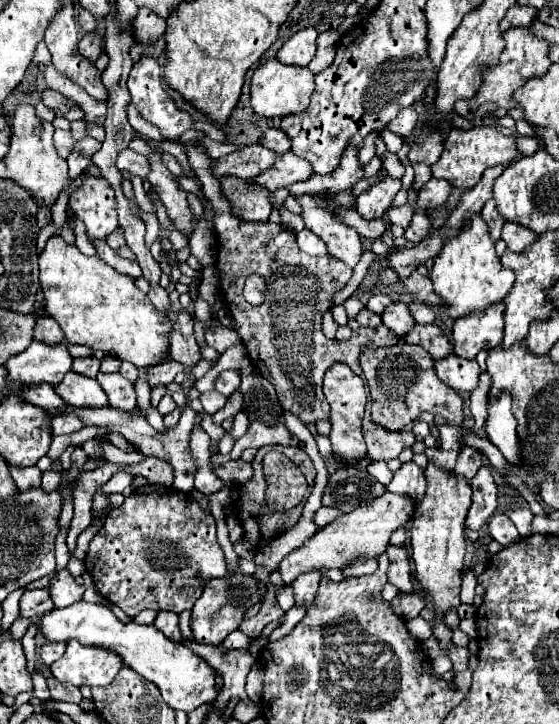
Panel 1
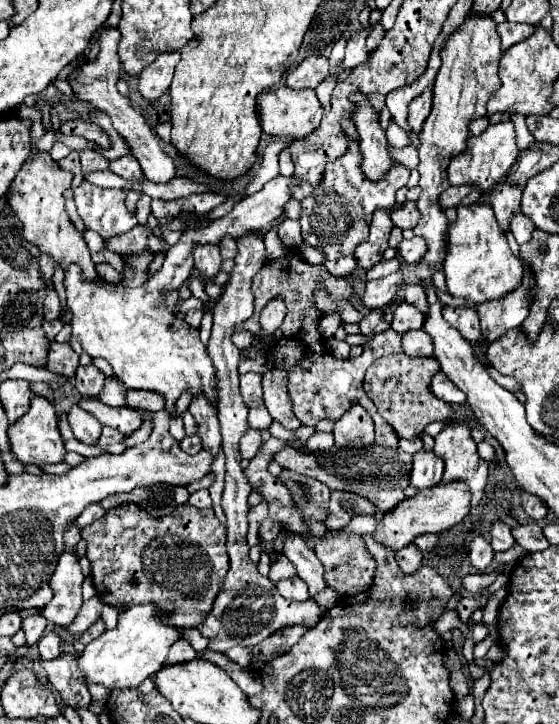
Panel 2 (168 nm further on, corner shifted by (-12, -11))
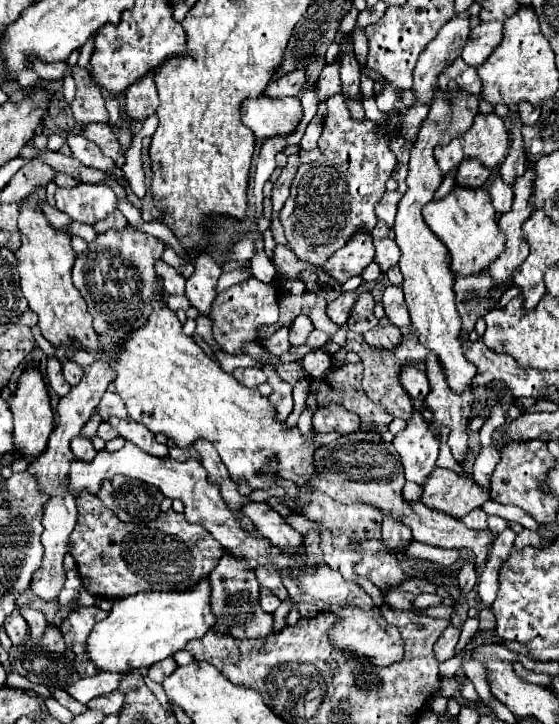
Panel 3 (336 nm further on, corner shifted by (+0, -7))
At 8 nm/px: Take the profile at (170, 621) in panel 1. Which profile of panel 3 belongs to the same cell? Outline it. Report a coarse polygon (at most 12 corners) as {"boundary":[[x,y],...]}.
{"boundary":[[174,657],[162,659],[148,669],[148,677],[162,683],[178,665]]}

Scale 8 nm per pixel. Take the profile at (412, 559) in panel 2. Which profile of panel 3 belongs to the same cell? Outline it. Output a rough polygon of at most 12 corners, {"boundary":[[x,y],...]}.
{"boundary":[[384,515],[384,547],[402,551],[412,541],[412,531]]}

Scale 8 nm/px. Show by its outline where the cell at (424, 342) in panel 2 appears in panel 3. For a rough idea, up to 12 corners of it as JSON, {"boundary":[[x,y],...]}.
{"boundary":[[394,325],[374,327],[364,333],[372,347],[396,349],[400,329]]}

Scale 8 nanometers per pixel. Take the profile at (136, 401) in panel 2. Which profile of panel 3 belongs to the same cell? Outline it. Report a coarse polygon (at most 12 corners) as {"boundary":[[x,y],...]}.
{"boundary":[[106,393],[98,403],[102,421],[128,415],[120,395]]}

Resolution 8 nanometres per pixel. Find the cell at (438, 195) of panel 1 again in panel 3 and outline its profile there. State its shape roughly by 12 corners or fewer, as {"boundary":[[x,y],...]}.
{"boundary":[[476,159],[460,163],[454,185],[478,189],[490,169]]}

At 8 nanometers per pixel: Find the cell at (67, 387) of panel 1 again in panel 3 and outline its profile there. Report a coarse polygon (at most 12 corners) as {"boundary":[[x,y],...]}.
{"boundary":[[110,417],[108,423],[130,443],[158,457],[168,447],[134,419]]}

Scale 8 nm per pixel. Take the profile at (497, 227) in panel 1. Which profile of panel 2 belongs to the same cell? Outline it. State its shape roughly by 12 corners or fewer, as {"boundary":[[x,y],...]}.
{"boundary":[[500,181],[490,205],[504,231],[520,209],[524,187]]}

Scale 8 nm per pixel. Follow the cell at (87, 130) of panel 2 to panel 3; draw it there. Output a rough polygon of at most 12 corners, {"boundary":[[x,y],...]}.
{"boundary":[[88,123],[80,131],[84,139],[96,143],[118,167],[124,153],[106,123]]}

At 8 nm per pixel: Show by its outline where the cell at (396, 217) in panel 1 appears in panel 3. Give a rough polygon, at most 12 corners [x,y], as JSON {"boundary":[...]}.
{"boundary":[[386,193],[376,205],[378,221],[392,229],[396,207],[402,195]]}

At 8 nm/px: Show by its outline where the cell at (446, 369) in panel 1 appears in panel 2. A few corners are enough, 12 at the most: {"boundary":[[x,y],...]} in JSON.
{"boundary":[[442,371],[430,391],[444,403],[466,403],[466,395]]}

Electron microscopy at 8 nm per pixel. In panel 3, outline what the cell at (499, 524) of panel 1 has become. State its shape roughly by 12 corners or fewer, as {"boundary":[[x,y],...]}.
{"boundary":[[478,507],[464,521],[470,529],[486,531],[488,515]]}

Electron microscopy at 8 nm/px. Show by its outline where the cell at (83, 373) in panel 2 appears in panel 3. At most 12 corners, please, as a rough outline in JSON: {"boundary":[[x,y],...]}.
{"boundary":[[74,361],[64,363],[64,379],[72,387],[80,383],[84,369]]}

